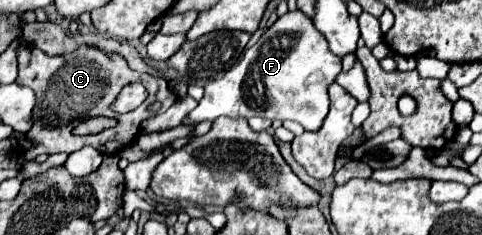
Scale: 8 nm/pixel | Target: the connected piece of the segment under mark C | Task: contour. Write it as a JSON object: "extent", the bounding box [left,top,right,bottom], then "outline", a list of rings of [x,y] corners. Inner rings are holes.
{"extent":[17,47,175,161],"outline":[[[23,47],[19,51],[19,77],[17,77],[19,85],[31,87],[35,91],[37,97],[37,105],[33,111],[33,127],[25,133],[27,139],[31,141],[31,147],[27,151],[21,153],[21,157],[25,161],[35,159],[37,155],[43,153],[73,153],[85,145],[95,147],[99,153],[103,155],[111,155],[117,153],[121,149],[125,149],[129,145],[129,141],[133,143],[137,133],[139,133],[139,121],[143,121],[141,117],[145,117],[143,109],[153,103],[155,99],[163,103],[163,111],[169,109],[175,103],[175,93],[167,93],[167,81],[153,77],[149,73],[139,73],[127,67],[125,59],[119,55],[109,55],[103,53],[99,49],[93,47],[79,47],[77,51],[69,53],[69,55],[59,55],[59,57],[47,57],[41,49],[37,47]],[[137,77],[141,77],[141,83],[147,87],[149,97],[147,101],[127,113],[127,115],[119,115],[111,109],[111,105],[115,103],[121,85],[133,83],[137,81]],[[97,115],[107,115],[119,121],[117,127],[113,129],[105,129],[97,135],[75,135],[73,129],[77,127],[77,123],[81,119],[91,119]]]}

